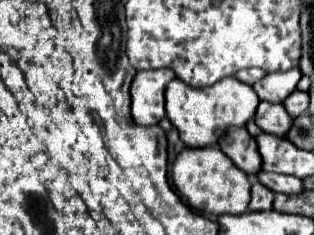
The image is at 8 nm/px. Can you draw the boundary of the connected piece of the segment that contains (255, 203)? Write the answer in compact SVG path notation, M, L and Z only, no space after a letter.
M253 182L249 210L271 210L273 208L273 196L275 194L269 188L265 188L261 182Z

